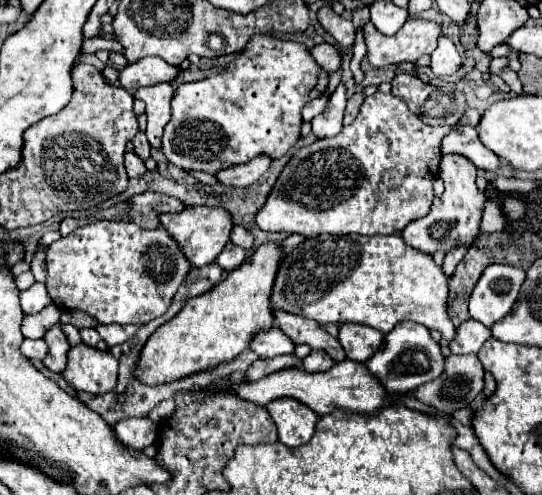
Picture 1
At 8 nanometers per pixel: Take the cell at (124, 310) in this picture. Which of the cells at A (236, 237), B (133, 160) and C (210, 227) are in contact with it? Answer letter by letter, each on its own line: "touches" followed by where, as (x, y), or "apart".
A: apart
B: apart
C: touches (178, 246)

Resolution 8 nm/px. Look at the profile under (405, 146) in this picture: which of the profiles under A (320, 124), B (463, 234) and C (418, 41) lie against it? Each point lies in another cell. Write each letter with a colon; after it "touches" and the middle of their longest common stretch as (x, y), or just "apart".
A: touches (333, 135)
B: touches (421, 217)
C: apart

